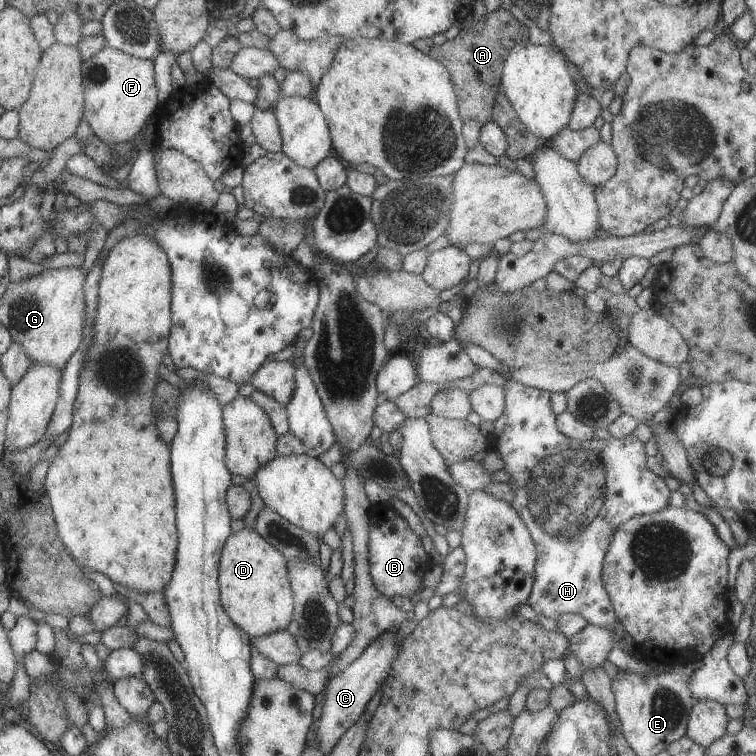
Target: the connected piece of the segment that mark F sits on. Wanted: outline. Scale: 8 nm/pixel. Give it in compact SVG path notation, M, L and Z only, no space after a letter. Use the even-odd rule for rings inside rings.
M104 47L82 63L84 84L84 117L94 134L107 145L134 141L150 116L161 110L155 81L154 61Z

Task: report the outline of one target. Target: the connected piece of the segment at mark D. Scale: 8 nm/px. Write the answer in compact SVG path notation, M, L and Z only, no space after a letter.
M244 528L226 539L219 570L220 600L236 626L250 638L287 630L295 609L295 596L288 580L287 558L268 544L256 529Z

